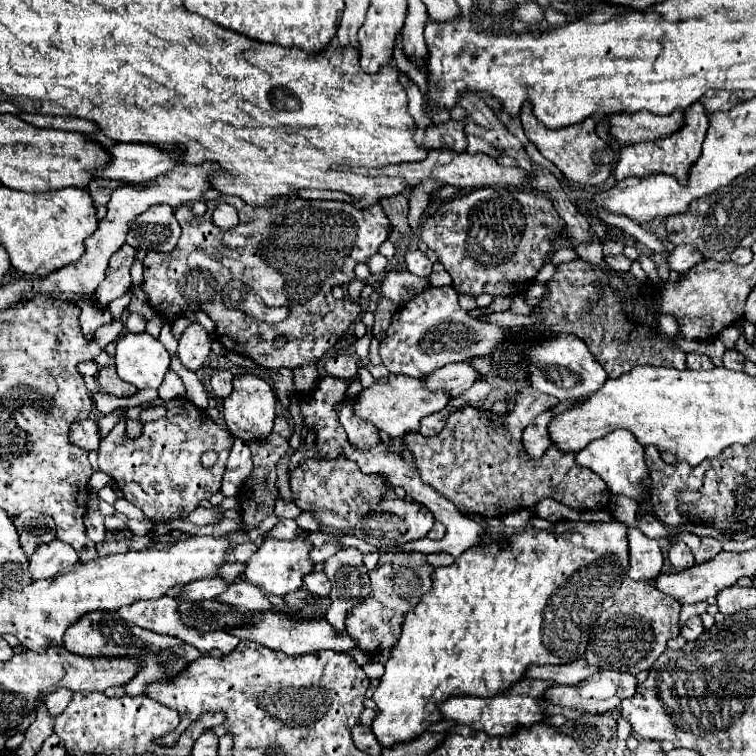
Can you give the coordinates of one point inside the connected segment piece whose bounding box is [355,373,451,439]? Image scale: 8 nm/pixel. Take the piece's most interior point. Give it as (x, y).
(396, 407)

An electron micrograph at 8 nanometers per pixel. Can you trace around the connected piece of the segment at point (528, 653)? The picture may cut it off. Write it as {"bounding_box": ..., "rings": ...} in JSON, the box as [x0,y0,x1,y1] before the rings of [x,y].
{"bounding_box":[371,521,629,747],"rings":[[[559,521],[553,525],[551,531],[545,529],[527,529],[525,533],[517,533],[511,537],[505,537],[507,545],[499,545],[499,543],[491,543],[487,547],[473,547],[467,549],[463,555],[459,555],[455,559],[455,563],[451,567],[439,567],[433,573],[433,587],[431,591],[419,601],[419,605],[407,613],[405,623],[403,623],[403,633],[401,639],[397,641],[397,645],[391,649],[391,655],[385,663],[385,673],[379,679],[379,685],[373,693],[373,701],[377,703],[377,715],[371,723],[371,731],[377,737],[377,741],[381,743],[381,747],[393,747],[397,743],[407,743],[417,739],[421,733],[427,731],[429,725],[441,721],[441,711],[439,705],[443,701],[447,701],[449,697],[457,697],[457,695],[477,695],[477,697],[493,697],[497,693],[505,693],[509,691],[509,687],[513,687],[515,683],[519,683],[521,679],[525,679],[525,671],[531,665],[565,665],[571,661],[577,661],[585,655],[585,647],[589,641],[589,633],[597,621],[597,617],[601,615],[601,611],[609,609],[613,603],[613,595],[617,593],[621,579],[627,575],[627,567],[629,567],[629,547],[627,547],[627,525],[613,521],[613,523],[599,523],[599,535],[597,537],[583,537],[583,541],[567,541],[571,531],[577,529],[577,523],[571,521]]]}

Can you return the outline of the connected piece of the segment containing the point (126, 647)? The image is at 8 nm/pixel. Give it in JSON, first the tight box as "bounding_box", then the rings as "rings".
{"bounding_box":[63,609,201,695],"rings":[[[101,609],[85,613],[85,617],[79,617],[73,625],[69,625],[63,637],[63,645],[71,653],[85,657],[123,657],[123,655],[141,657],[141,671],[127,685],[123,685],[127,695],[143,695],[145,687],[151,681],[167,681],[175,677],[179,671],[183,671],[191,661],[201,657],[201,651],[193,649],[193,645],[181,645],[177,637],[157,635],[129,621],[121,621],[121,617],[117,617],[117,611],[101,611]]]}

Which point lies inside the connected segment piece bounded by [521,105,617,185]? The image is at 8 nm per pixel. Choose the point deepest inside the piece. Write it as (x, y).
(577, 152)

